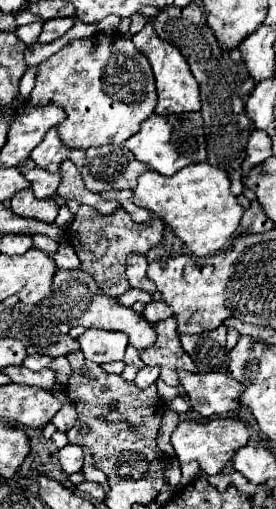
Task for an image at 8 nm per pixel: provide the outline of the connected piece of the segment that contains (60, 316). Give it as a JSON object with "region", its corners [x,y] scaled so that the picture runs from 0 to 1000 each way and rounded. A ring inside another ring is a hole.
{"region":[[[293,527],[279,530],[207,530],[192,542],[185,558],[185,582],[156,585],[149,597],[149,617],[192,633],[236,633],[250,640],[301,640],[301,644],[366,644],[366,648],[424,648],[453,652],[467,660],[467,676],[489,680],[496,688],[525,688],[533,680],[562,676],[562,648],[554,640],[496,617],[482,605],[438,601],[417,585],[388,582],[366,574],[351,554],[301,534]]]}

